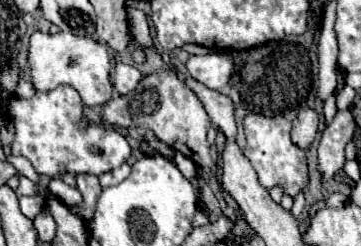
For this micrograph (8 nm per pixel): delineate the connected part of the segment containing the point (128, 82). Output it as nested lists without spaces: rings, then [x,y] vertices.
[[[117,64],[115,72],[113,72],[113,86],[119,94],[129,94],[131,90],[135,90],[135,86],[141,82],[143,74],[131,66],[131,64]]]

